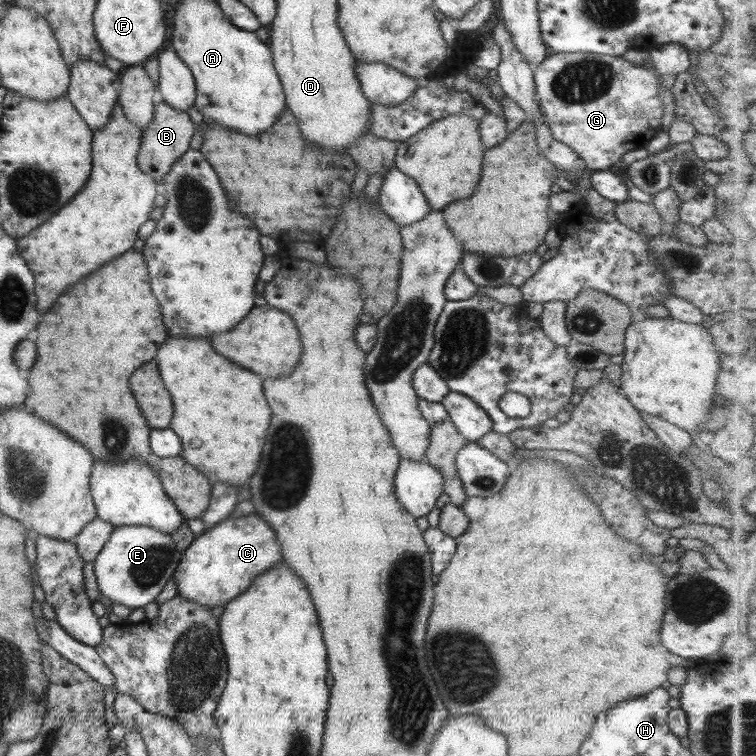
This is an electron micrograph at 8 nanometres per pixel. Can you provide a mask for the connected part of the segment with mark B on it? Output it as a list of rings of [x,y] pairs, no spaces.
[[[163,102],[155,104],[151,122],[142,129],[141,144],[137,156],[135,156],[139,170],[143,174],[149,174],[157,184],[161,182],[165,172],[169,172],[171,164],[189,149],[189,140],[195,132],[196,130],[186,112],[175,110]]]

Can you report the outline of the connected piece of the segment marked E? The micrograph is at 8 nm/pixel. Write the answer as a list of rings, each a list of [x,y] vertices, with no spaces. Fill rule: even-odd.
[[[117,526],[111,531],[107,542],[93,560],[93,574],[98,592],[125,608],[141,608],[155,597],[167,580],[172,578],[182,557],[175,548],[171,535],[149,526]]]

